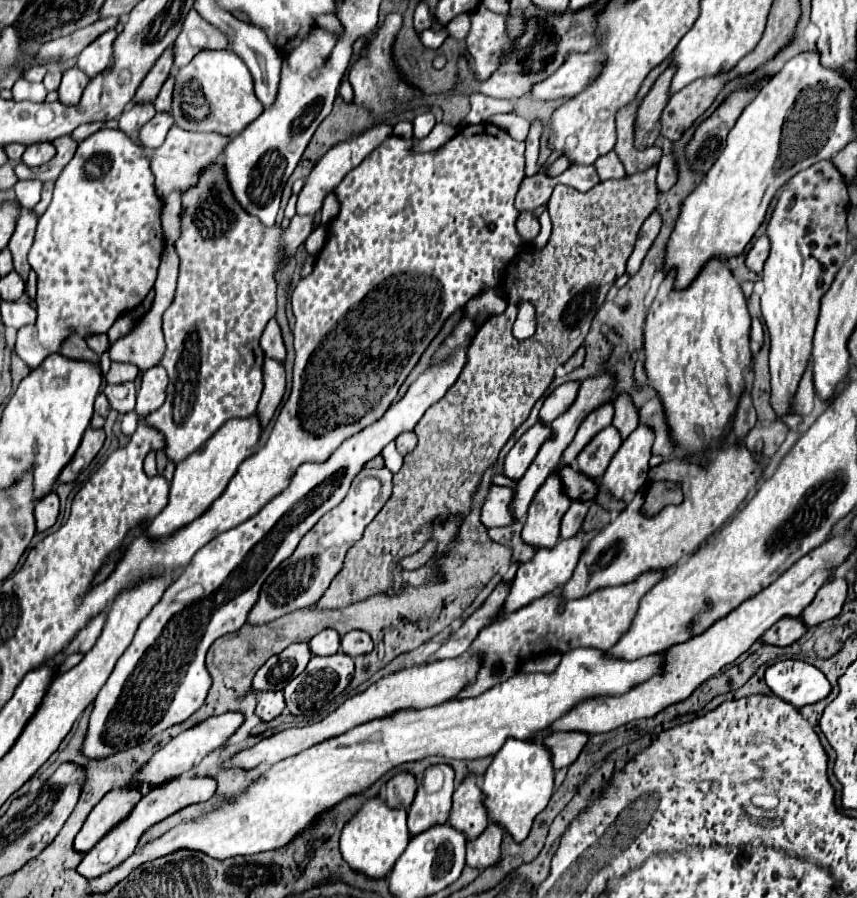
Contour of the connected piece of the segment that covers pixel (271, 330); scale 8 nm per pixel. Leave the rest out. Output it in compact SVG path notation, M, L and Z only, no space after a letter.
M271 319L261 335L261 349L265 351L267 357L273 357L273 359L279 359L283 361L285 359L285 345L283 345L283 337L281 337L281 329L277 325L275 319Z

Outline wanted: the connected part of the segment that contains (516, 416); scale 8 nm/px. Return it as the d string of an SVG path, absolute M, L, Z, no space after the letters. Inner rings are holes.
M651 167L643 173L623 177L617 181L601 181L587 193L577 191L569 185L557 185L549 199L549 215L553 221L553 231L543 249L531 247L529 251L519 253L505 269L499 287L507 299L507 309L501 315L491 317L477 333L473 343L467 349L467 363L459 379L449 387L447 395L431 405L421 421L415 425L419 437L417 447L403 461L403 467L393 477L393 495L375 515L375 519L365 527L363 537L347 551L341 571L335 575L327 591L321 595L315 609L341 609L351 603L363 601L377 593L395 595L405 587L423 587L437 583L441 573L441 559L447 555L447 549L457 545L459 527L465 517L471 513L473 495L479 489L483 473L491 469L499 457L499 451L505 447L509 437L517 427L529 417L537 399L547 391L555 377L555 369L563 365L585 341L591 319L597 309L603 305L611 285L617 277L625 273L625 263L633 251L637 233L643 221L657 207L657 187L655 187L657 167ZM521 301L527 301L535 307L537 313L537 331L525 341L513 337L511 327L515 323L517 307ZM427 541L435 541L435 553L431 559L413 571L401 567L401 559L419 551Z

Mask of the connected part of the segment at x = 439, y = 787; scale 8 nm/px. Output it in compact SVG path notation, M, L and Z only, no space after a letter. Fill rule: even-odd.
M447 763L429 765L425 769L423 781L415 793L413 803L409 805L409 833L417 835L435 823L449 819L451 795L453 795L455 771Z

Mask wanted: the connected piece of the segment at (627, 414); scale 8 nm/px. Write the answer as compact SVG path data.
M619 395L613 405L615 405L613 425L621 431L621 437L625 439L625 435L629 435L639 425L639 409L631 401L631 395Z

